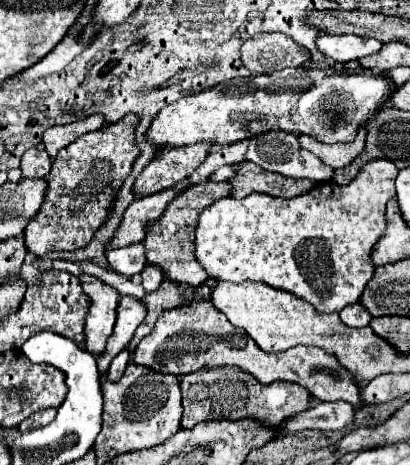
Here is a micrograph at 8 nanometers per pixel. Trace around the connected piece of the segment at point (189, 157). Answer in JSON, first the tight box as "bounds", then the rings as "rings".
{"bounds":[132,144,210,198],"rings":[[[190,144],[186,148],[162,150],[136,178],[132,192],[136,198],[172,188],[188,178],[208,156],[210,144]]]}

